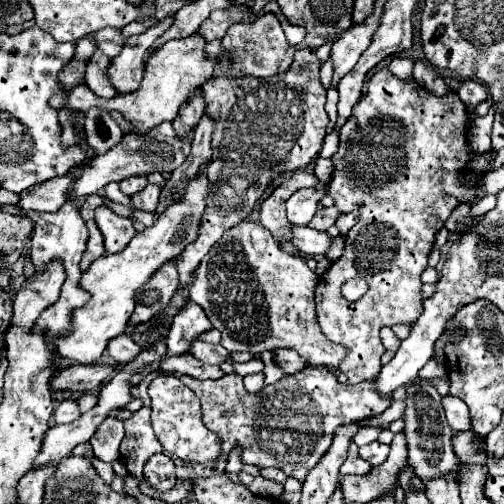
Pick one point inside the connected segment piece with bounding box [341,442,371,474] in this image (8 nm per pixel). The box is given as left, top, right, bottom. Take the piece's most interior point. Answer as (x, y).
(354, 464)

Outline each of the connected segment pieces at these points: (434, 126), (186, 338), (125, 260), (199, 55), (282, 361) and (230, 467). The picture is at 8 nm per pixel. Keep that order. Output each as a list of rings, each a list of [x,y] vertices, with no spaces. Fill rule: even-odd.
[[[381,68],[379,72],[375,72],[371,78],[369,78],[369,84],[367,84],[367,92],[361,96],[361,100],[353,106],[353,112],[351,112],[351,118],[345,122],[345,126],[339,130],[339,150],[331,156],[331,162],[333,162],[333,166],[335,166],[335,170],[333,170],[333,176],[331,176],[331,180],[329,180],[329,184],[327,184],[327,194],[335,200],[335,208],[339,210],[339,212],[359,212],[359,222],[349,230],[349,234],[347,234],[347,238],[345,238],[345,248],[343,248],[343,254],[341,254],[341,258],[339,260],[335,260],[329,268],[327,268],[327,272],[319,278],[319,284],[317,284],[317,292],[315,292],[315,302],[317,302],[317,320],[319,320],[319,326],[321,326],[321,330],[323,330],[323,334],[331,340],[331,342],[337,342],[337,344],[343,344],[343,346],[347,346],[349,348],[349,356],[343,360],[343,364],[341,364],[341,372],[343,374],[347,374],[347,378],[349,378],[349,384],[359,384],[359,382],[365,382],[365,380],[373,380],[377,374],[379,374],[379,370],[381,370],[381,356],[383,356],[383,352],[385,352],[385,346],[383,346],[383,342],[381,342],[381,336],[379,336],[379,332],[381,332],[381,328],[383,326],[395,326],[395,324],[415,324],[417,320],[419,320],[419,316],[421,316],[421,312],[423,312],[423,296],[421,296],[421,286],[423,286],[423,282],[419,280],[419,276],[421,276],[421,272],[427,268],[427,256],[429,256],[429,252],[431,252],[431,248],[433,248],[433,242],[435,242],[435,234],[439,232],[439,228],[445,224],[445,220],[449,218],[449,214],[455,210],[455,206],[457,204],[461,204],[461,202],[473,202],[475,198],[477,198],[477,186],[473,186],[473,188],[467,188],[465,184],[463,184],[463,176],[465,174],[473,174],[473,176],[483,176],[487,170],[489,170],[489,166],[491,166],[491,160],[493,160],[493,152],[485,152],[485,154],[473,154],[473,152],[469,152],[469,148],[467,148],[467,136],[469,136],[469,112],[467,112],[467,106],[461,102],[461,98],[459,98],[459,94],[457,92],[447,92],[445,96],[437,96],[437,94],[433,94],[433,92],[427,92],[415,78],[411,78],[411,80],[401,80],[401,78],[397,78],[395,74],[391,74],[389,72],[389,68]],[[429,216],[437,216],[439,220],[433,224],[433,226],[429,226],[427,224],[427,220],[429,220]],[[351,278],[363,278],[363,280],[367,280],[367,284],[369,284],[369,290],[367,290],[367,294],[363,296],[363,298],[359,298],[359,300],[355,300],[355,302],[349,302],[343,294],[341,294],[341,286],[347,282],[347,280],[351,280]]]
[[[187,298],[171,322],[167,334],[167,354],[175,356],[189,352],[189,344],[209,328],[209,318],[205,316],[205,312],[201,312],[201,306],[193,304],[193,300]]]
[[[207,164],[201,168],[201,172],[197,172],[195,180],[189,180],[183,198],[177,204],[171,204],[171,208],[167,208],[163,214],[155,214],[155,224],[143,232],[137,232],[125,250],[117,254],[103,254],[87,268],[87,272],[83,272],[79,284],[91,292],[91,300],[73,312],[73,332],[67,338],[55,342],[55,352],[61,358],[67,358],[73,364],[95,364],[101,358],[107,342],[125,332],[129,316],[135,308],[135,292],[163,264],[175,260],[185,250],[185,246],[197,238],[211,188],[205,170]]]
[[[195,32],[195,36],[187,36],[181,40],[165,42],[149,60],[145,66],[145,76],[137,88],[137,92],[129,92],[125,96],[117,94],[111,100],[101,98],[101,110],[117,110],[121,112],[129,122],[135,124],[135,132],[143,134],[149,132],[149,128],[173,120],[177,116],[177,110],[181,104],[189,100],[195,88],[203,86],[203,82],[209,80],[215,66],[219,64],[217,58],[209,58],[205,52],[205,40],[201,40],[201,34]]]
[[[279,348],[275,352],[275,360],[273,362],[277,366],[281,366],[285,374],[295,374],[295,372],[299,372],[299,370],[303,370],[307,366],[305,360],[295,350],[289,350],[289,348]]]
[[[239,447],[232,450],[226,465],[227,473],[237,474],[240,471],[242,471],[243,464],[241,462],[240,454],[241,454],[241,449]]]

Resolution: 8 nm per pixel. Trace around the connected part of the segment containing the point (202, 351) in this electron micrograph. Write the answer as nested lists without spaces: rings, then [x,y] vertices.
[[[201,340],[193,342],[191,354],[205,364],[221,364],[223,360],[229,358],[229,352],[221,344],[207,344],[207,342],[201,342]]]

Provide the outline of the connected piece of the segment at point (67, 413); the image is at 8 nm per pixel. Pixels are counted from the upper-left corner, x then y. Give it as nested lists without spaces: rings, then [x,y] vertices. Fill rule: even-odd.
[[[75,398],[63,400],[63,402],[59,404],[59,408],[55,410],[55,414],[53,414],[53,418],[55,418],[57,424],[73,422],[73,420],[77,420],[79,416],[81,416],[81,412],[79,412],[79,406],[77,406],[77,400],[75,400]]]

